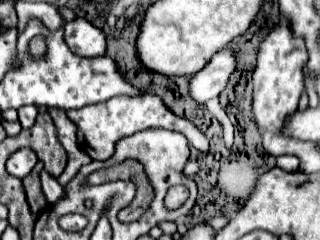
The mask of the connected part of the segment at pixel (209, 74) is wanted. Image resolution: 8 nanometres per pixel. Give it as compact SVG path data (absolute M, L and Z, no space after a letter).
M232 48L220 50L200 72L190 78L190 94L196 102L206 104L212 98L218 98L226 88L232 72L236 70L236 52Z

